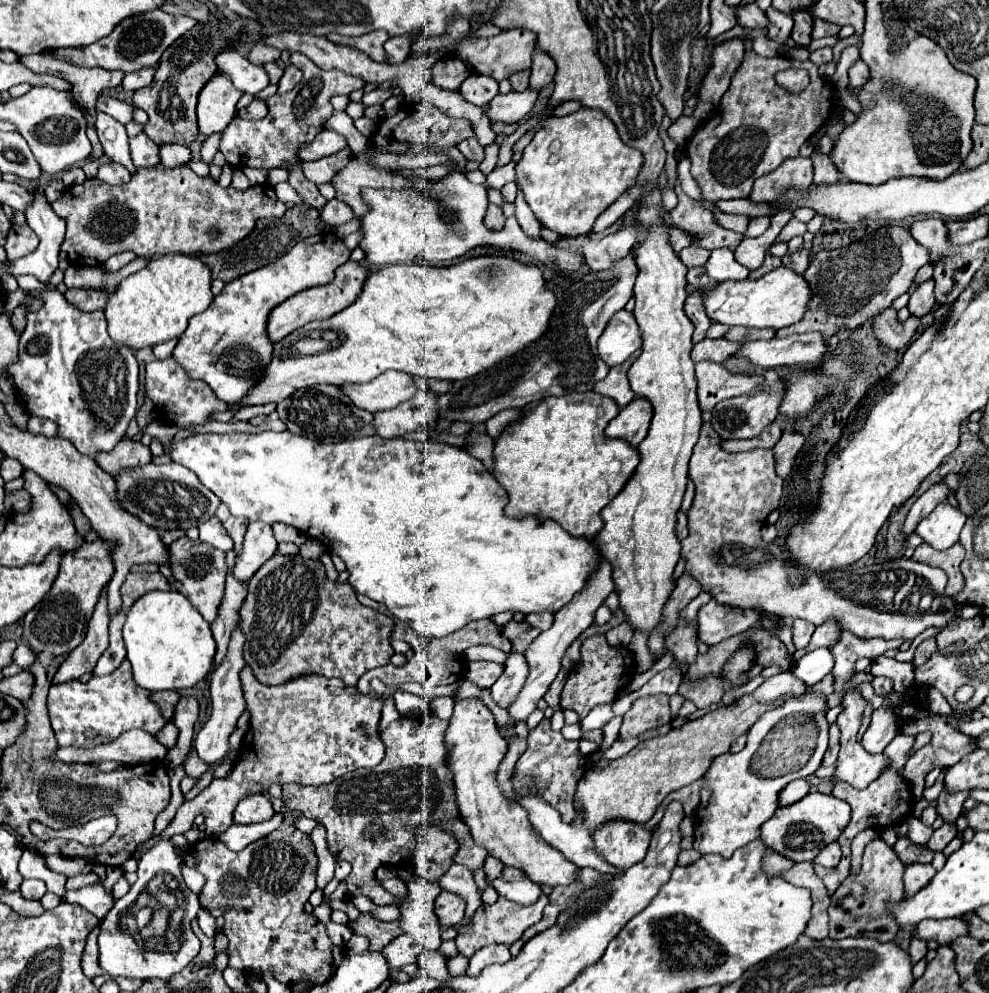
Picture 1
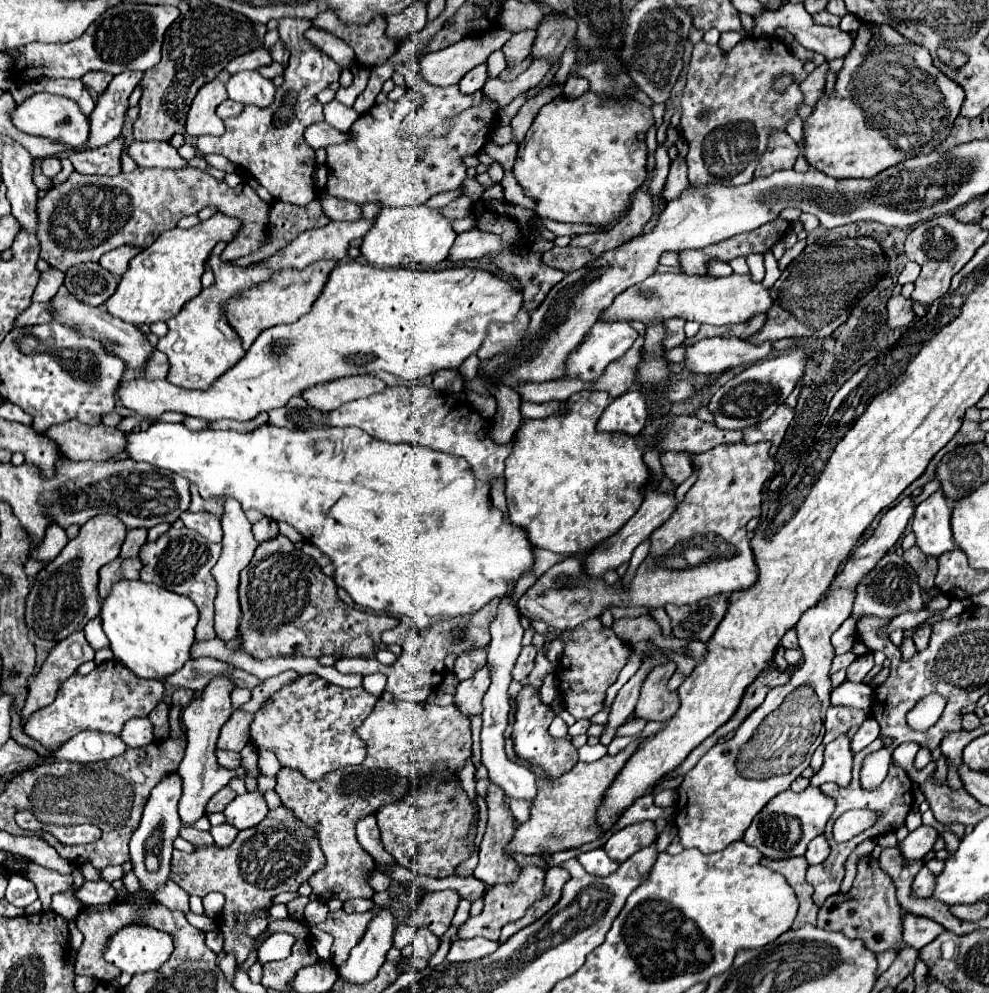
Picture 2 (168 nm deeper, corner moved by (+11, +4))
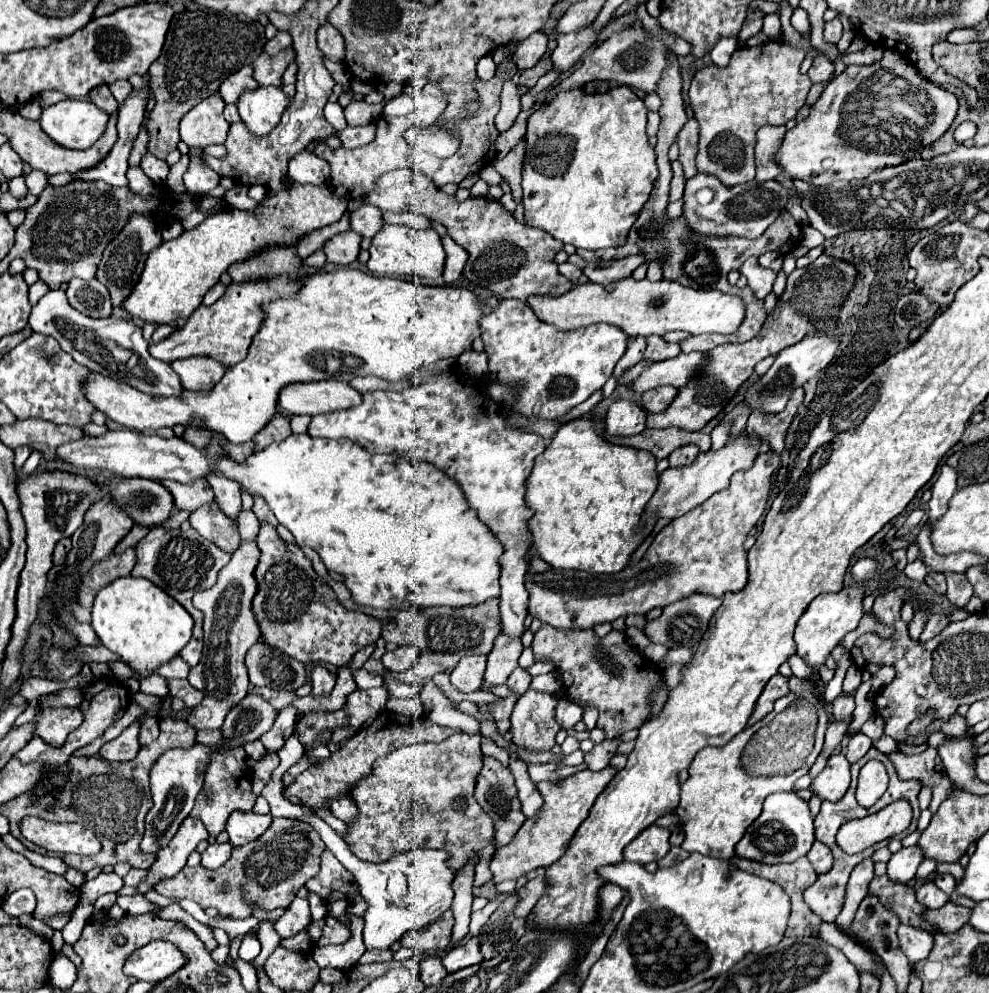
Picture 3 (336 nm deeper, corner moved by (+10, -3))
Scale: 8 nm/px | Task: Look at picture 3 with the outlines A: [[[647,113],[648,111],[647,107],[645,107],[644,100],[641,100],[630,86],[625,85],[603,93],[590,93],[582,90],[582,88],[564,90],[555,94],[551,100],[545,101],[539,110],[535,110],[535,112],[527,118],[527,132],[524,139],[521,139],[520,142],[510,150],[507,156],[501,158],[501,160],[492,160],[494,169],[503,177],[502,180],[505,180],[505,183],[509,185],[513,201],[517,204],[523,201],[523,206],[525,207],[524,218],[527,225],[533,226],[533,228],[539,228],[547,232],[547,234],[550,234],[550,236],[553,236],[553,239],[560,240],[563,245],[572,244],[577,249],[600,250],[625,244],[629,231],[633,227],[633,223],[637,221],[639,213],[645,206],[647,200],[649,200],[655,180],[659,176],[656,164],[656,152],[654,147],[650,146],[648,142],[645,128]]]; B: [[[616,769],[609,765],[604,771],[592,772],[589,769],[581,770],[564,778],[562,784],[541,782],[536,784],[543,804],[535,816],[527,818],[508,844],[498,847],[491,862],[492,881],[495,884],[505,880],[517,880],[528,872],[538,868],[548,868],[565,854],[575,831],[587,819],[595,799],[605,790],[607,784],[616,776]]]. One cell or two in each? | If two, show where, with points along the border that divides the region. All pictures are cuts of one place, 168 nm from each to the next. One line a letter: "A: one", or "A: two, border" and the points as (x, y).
A: two, border (524, 138), (525, 150), (521, 164), (522, 200)
B: one

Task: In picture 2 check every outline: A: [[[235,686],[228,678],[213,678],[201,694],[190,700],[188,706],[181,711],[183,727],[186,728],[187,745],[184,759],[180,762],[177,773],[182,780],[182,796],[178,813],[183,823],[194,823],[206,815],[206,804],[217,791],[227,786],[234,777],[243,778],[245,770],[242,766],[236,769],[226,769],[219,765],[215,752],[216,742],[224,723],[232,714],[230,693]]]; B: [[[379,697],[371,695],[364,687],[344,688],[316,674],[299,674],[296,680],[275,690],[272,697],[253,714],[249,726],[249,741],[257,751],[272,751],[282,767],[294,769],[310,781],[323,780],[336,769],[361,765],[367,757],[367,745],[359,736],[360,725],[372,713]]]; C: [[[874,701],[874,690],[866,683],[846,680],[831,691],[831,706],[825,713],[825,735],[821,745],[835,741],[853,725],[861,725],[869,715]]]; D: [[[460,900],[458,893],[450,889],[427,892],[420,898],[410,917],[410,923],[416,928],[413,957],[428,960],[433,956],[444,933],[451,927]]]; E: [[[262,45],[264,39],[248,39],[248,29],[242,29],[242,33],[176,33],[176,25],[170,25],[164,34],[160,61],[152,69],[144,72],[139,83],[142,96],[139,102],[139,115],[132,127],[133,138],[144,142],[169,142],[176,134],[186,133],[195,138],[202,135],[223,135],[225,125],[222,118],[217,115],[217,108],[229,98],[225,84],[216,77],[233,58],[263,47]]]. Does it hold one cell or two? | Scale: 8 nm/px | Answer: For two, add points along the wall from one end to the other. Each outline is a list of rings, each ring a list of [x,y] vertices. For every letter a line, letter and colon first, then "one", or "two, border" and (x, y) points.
A: one
B: one
C: two, border (831, 706), (852, 706), (869, 711)
D: two, border (416, 928), (420, 926), (426, 927), (440, 938)
E: two, border (215, 78), (208, 80), (193, 96), (186, 114), (185, 132)

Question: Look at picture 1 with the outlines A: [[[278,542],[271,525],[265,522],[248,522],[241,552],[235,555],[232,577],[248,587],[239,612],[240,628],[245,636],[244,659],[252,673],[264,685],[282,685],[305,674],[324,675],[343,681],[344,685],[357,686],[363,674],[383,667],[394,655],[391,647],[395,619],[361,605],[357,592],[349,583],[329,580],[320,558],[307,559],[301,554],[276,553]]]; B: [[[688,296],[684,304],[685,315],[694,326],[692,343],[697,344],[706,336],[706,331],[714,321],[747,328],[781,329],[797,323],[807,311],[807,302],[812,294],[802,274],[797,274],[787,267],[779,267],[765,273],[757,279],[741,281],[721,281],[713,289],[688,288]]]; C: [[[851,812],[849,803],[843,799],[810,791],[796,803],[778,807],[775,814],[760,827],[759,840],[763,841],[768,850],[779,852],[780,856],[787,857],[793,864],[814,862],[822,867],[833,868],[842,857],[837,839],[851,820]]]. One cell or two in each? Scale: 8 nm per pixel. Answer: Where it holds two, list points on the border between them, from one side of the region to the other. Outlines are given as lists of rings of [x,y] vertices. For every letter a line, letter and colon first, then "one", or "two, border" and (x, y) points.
A: two, border (275, 554), (248, 579), (246, 584)
B: two, border (689, 293), (695, 291), (699, 295), (702, 299), (703, 309), (712, 321)
C: two, border (836, 842), (829, 842), (814, 857), (814, 861)

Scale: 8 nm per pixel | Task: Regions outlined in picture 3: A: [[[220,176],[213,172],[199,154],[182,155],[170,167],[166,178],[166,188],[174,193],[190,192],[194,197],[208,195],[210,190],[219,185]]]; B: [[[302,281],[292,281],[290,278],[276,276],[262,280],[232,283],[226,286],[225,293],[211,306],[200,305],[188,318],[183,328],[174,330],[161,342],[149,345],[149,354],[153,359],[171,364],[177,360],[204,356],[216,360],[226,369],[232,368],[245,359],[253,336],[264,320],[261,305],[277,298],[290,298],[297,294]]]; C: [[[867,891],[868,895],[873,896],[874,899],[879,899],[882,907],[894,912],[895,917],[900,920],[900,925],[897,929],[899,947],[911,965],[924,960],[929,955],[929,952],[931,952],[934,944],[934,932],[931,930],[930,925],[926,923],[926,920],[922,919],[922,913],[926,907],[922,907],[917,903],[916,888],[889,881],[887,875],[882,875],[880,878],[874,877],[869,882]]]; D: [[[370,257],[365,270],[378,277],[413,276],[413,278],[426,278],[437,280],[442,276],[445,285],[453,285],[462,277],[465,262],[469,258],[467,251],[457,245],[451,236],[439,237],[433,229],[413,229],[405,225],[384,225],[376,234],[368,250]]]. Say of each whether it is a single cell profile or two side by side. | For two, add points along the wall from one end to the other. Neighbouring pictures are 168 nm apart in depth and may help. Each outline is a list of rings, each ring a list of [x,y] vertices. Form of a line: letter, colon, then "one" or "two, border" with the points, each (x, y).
A: two, border (188, 154), (188, 165), (182, 174), (182, 181), (186, 190)
B: one
C: two, border (900, 923), (915, 926), (930, 930)
D: two, border (441, 238), (441, 245), (445, 252), (445, 265), (442, 275)

